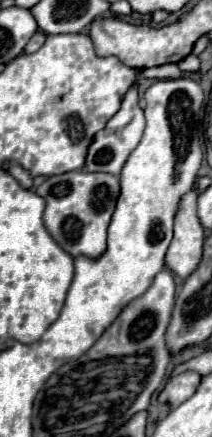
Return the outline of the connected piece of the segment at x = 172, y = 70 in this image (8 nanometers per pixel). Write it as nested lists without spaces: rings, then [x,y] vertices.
[[[175,63],[143,69],[141,73],[141,77],[145,79],[179,79],[179,77],[189,77],[189,75],[193,75],[193,71],[181,71]]]

